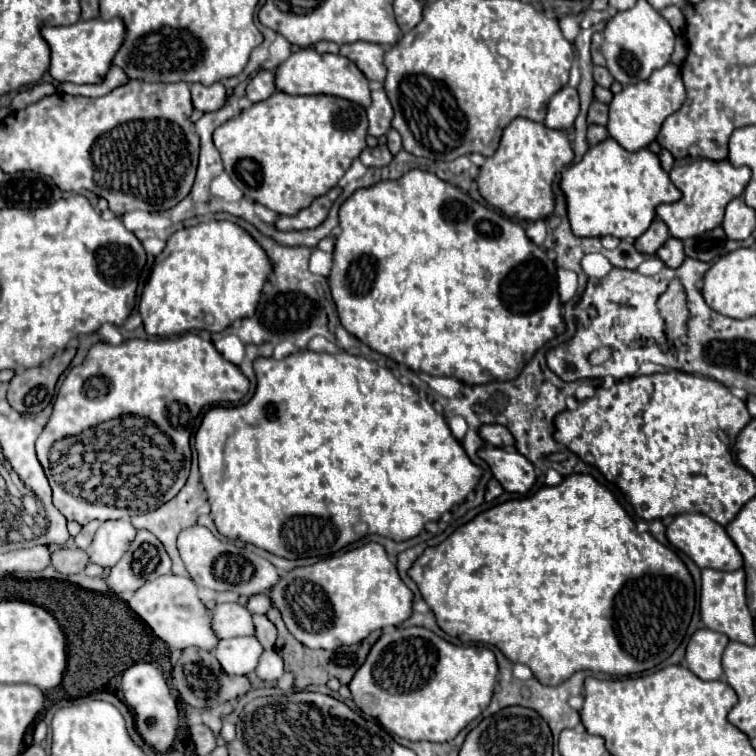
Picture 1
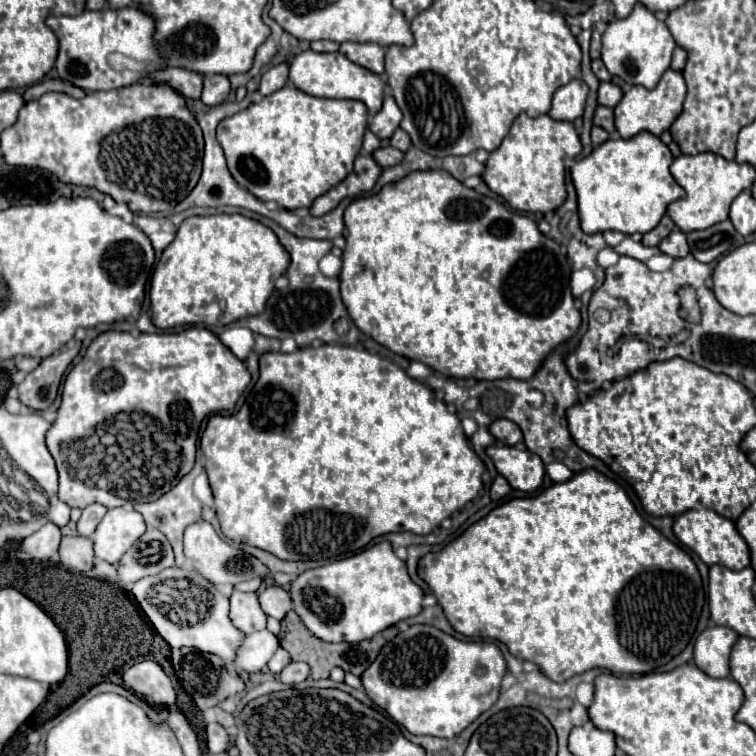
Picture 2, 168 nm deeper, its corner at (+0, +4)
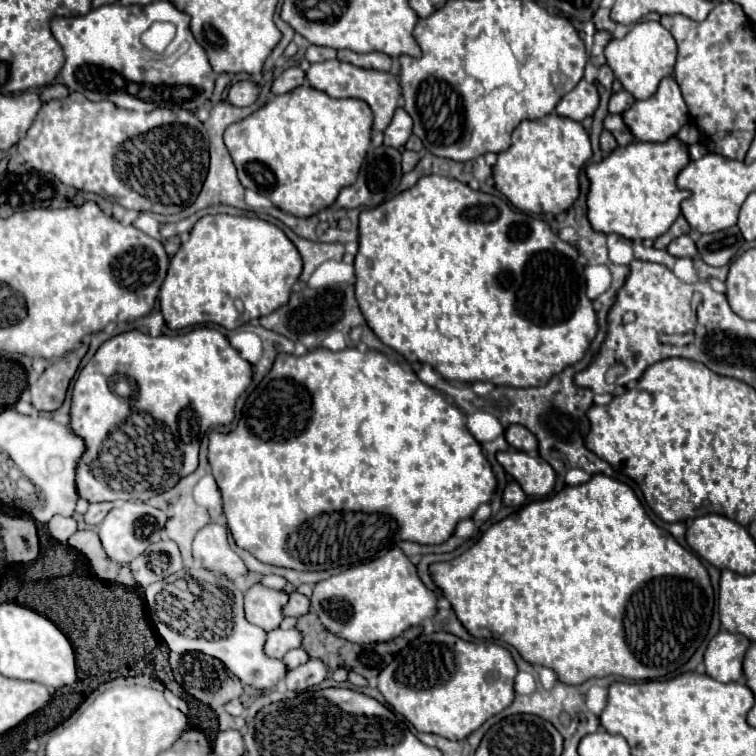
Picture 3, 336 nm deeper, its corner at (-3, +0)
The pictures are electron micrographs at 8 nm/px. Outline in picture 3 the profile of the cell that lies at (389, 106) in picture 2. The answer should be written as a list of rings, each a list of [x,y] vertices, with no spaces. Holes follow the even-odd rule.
[[[398,108],[390,126],[384,130],[384,144],[394,146],[394,148],[402,148],[412,134],[412,126],[414,126],[414,122],[408,116],[408,112],[404,108]]]

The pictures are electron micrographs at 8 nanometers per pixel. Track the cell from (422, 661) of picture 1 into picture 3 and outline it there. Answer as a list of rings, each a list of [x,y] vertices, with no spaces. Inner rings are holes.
[[[432,632],[422,634],[404,650],[400,650],[394,662],[380,672],[378,690],[392,706],[392,710],[412,722],[418,732],[432,732],[448,740],[464,740],[474,730],[478,730],[488,718],[496,716],[512,704],[516,674],[516,662],[504,646],[492,642],[486,642],[484,646],[484,642],[466,642],[448,632]]]

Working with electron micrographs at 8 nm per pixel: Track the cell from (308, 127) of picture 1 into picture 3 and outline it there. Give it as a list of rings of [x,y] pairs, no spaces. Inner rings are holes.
[[[304,84],[228,126],[224,142],[244,188],[270,198],[284,212],[314,216],[332,206],[342,188],[356,182],[370,134],[372,110],[364,100],[336,100]]]

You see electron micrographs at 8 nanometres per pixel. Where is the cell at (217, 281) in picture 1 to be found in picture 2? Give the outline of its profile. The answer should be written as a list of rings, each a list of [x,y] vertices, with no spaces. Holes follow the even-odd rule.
[[[243,214],[187,218],[181,222],[175,240],[161,254],[151,276],[151,320],[157,328],[169,330],[187,324],[227,325],[261,314],[275,280],[285,274],[287,266],[287,250],[257,220]]]

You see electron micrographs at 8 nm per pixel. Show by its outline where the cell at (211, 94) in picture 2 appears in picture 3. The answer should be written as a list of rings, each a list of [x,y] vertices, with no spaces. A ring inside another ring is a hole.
[[[240,80],[236,84],[230,86],[228,90],[228,100],[234,104],[234,106],[250,106],[256,102],[260,94],[260,86],[250,82],[250,80]]]

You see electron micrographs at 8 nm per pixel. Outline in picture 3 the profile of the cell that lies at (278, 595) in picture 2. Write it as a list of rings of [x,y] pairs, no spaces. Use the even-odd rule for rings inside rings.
[[[292,592],[284,608],[284,616],[304,616],[308,610],[310,610],[310,600],[298,592]]]

